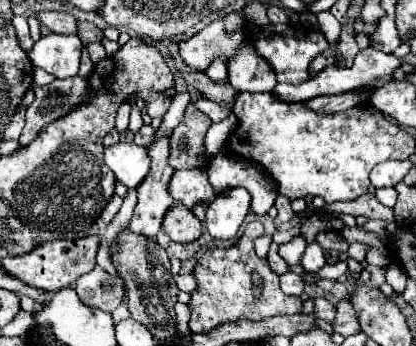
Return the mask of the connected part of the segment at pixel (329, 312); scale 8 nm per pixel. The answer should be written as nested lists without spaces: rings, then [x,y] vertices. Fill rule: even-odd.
[[[314,299],[316,301],[316,315],[324,321],[332,321],[336,317],[336,307],[328,303],[326,299]]]

